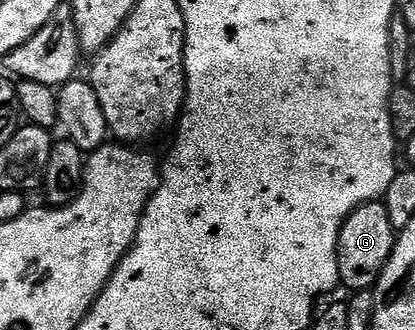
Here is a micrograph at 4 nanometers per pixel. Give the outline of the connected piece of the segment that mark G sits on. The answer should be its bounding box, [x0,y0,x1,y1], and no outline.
[337,200,398,291]

